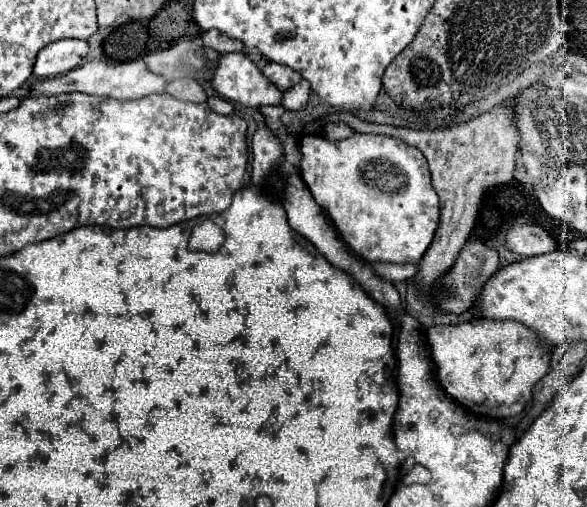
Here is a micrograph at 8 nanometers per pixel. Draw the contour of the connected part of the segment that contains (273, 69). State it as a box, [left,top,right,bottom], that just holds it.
[264,63,302,91]

